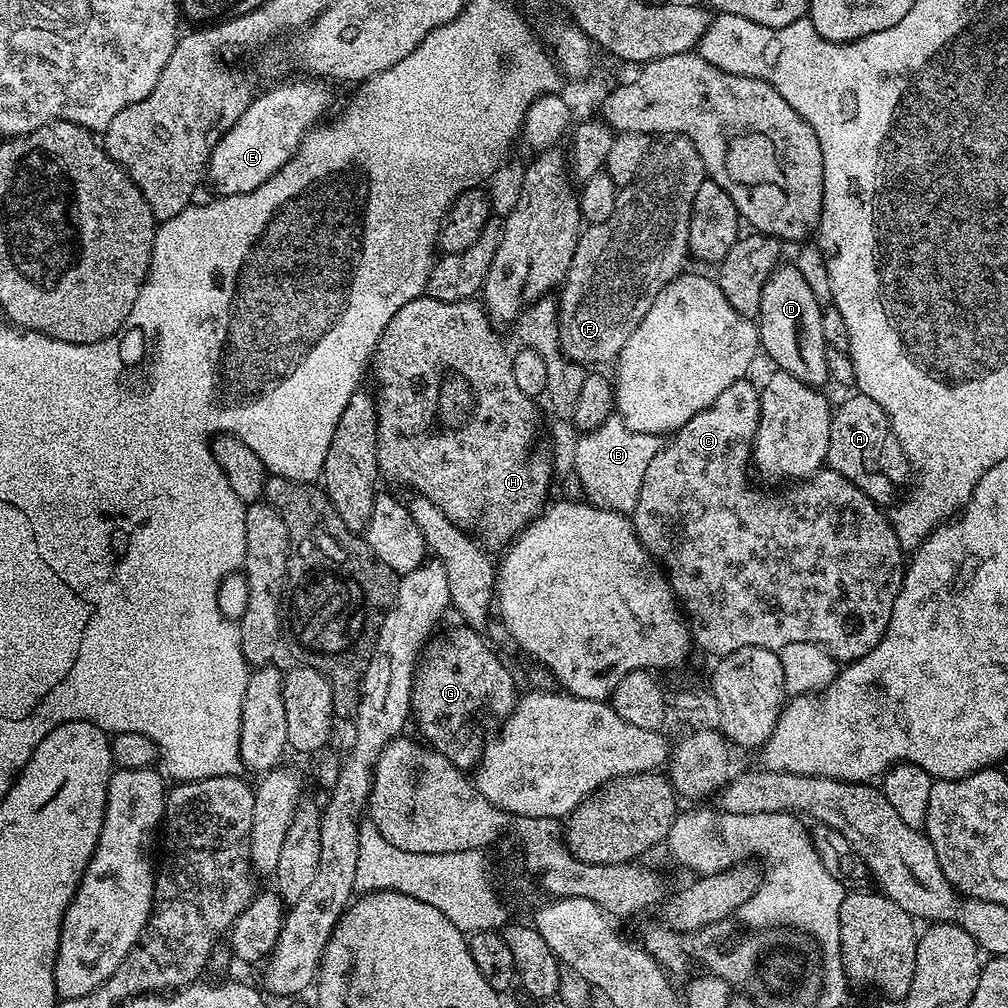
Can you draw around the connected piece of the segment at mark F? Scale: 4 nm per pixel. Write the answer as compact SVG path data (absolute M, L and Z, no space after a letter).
M685 136L661 140L664 140L661 144L653 143L649 147L634 179L617 191L614 214L601 224L588 224L580 233L570 270L558 292L560 348L576 364L604 366L600 364L615 361L622 346L626 346L626 338L638 330L642 318L646 318L646 310L654 306L654 298L685 271L684 259L690 256L688 230L692 203L706 173L698 150L694 150Z

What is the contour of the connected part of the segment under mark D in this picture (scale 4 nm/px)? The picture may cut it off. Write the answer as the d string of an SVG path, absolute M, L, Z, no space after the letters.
M781 263L766 278L766 286L762 286L758 327L763 355L768 355L779 371L794 374L794 378L813 386L829 383L829 347L822 338L822 301L791 263Z

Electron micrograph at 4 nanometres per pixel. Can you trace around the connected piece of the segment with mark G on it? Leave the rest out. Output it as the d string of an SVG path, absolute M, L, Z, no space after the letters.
M459 627L433 639L423 649L412 686L411 715L428 747L454 762L454 766L472 770L484 751L484 728L495 729L508 719L516 709L518 691L511 670L480 637L481 633L475 628Z

